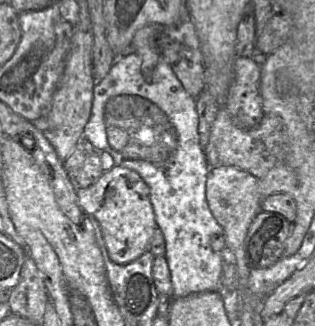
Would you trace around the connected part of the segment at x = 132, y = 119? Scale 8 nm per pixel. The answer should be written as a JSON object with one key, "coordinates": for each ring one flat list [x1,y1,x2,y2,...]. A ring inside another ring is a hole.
{"coordinates":[[132,52,118,57,106,77,95,84,91,114,83,135,97,152,108,152,116,165,137,172,148,185,156,225,165,239,164,256,169,266,175,298,222,290,225,255,214,252,210,241,213,235,223,235,223,228,212,215,206,200,210,166,200,144,198,122,196,98,185,91,169,63,161,57,152,76,145,79,141,73,141,59]]}

